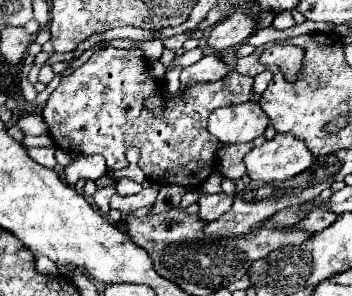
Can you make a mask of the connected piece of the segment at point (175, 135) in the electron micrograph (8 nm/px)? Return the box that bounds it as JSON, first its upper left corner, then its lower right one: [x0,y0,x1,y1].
[42,47,254,189]

